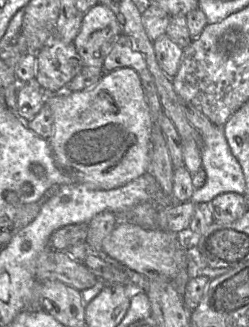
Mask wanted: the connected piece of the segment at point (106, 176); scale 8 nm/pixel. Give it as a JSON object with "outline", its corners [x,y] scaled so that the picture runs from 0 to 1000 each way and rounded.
{"outline":[[[522,205],[422,220],[394,254],[329,278],[185,284],[217,358],[217,407],[185,425],[225,508],[301,557],[365,578],[446,581],[506,566],[594,526],[606,358],[566,245]]]}

